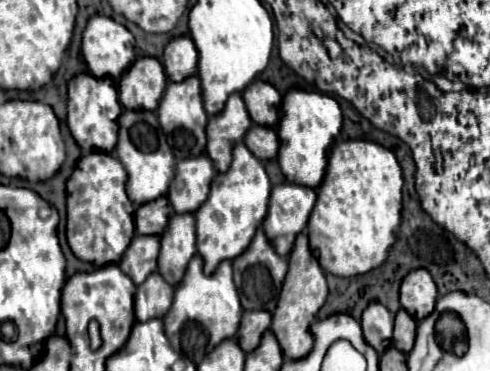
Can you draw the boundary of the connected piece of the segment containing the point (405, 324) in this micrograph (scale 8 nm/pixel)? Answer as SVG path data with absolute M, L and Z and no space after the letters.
M401 308L395 316L395 330L393 330L393 346L397 350L403 350L403 354L411 352L411 346L415 344L417 334L417 322Z

